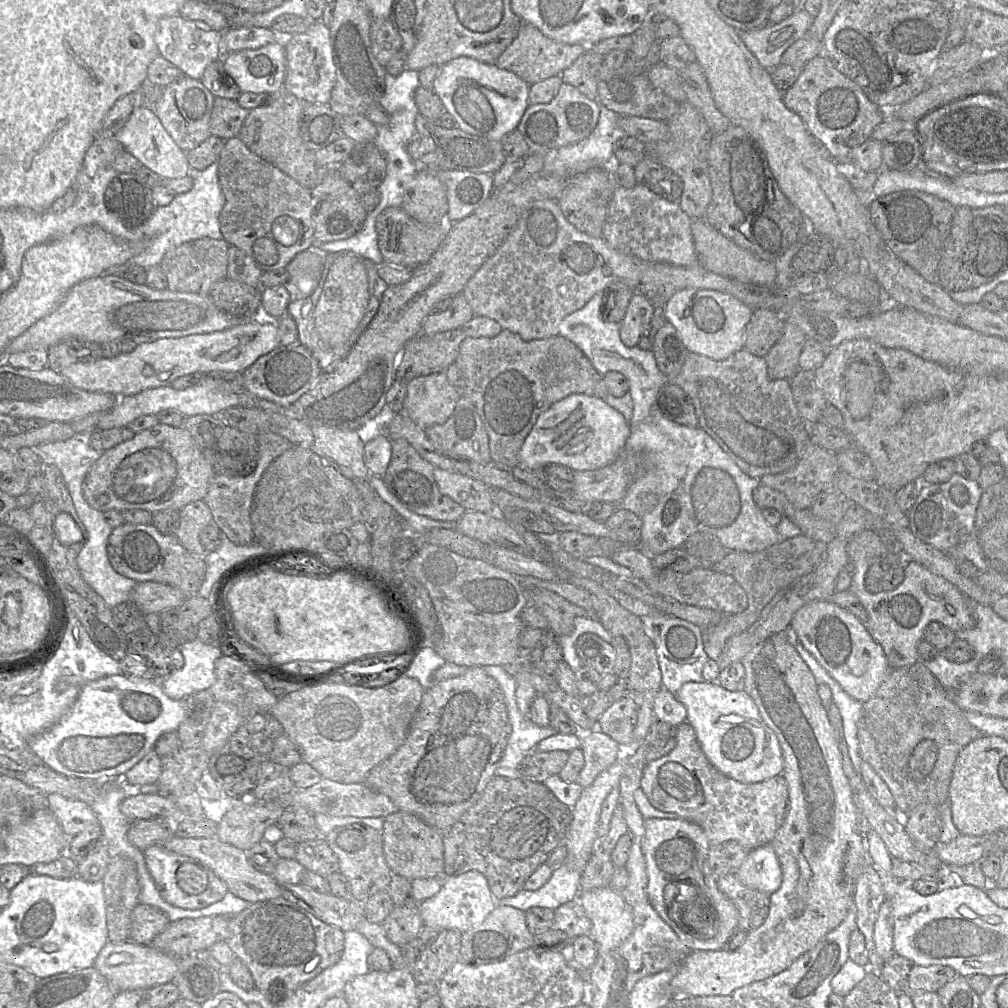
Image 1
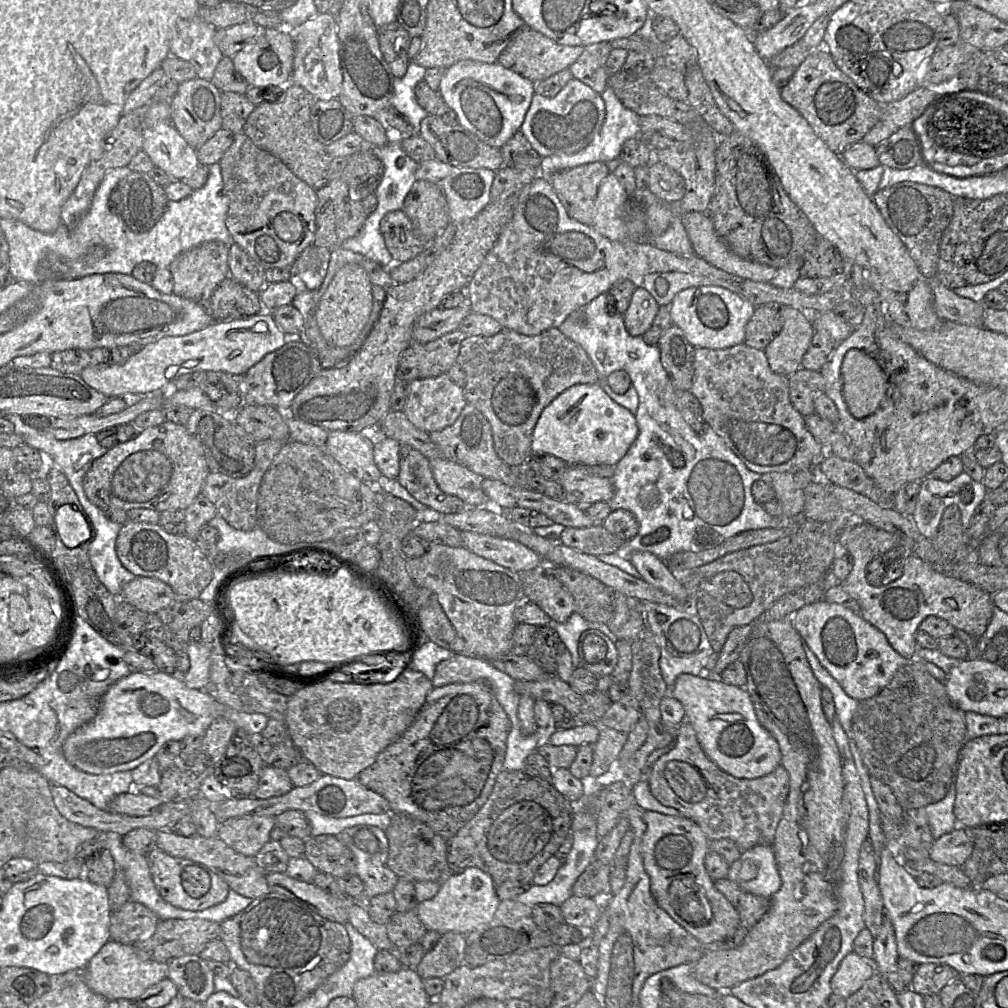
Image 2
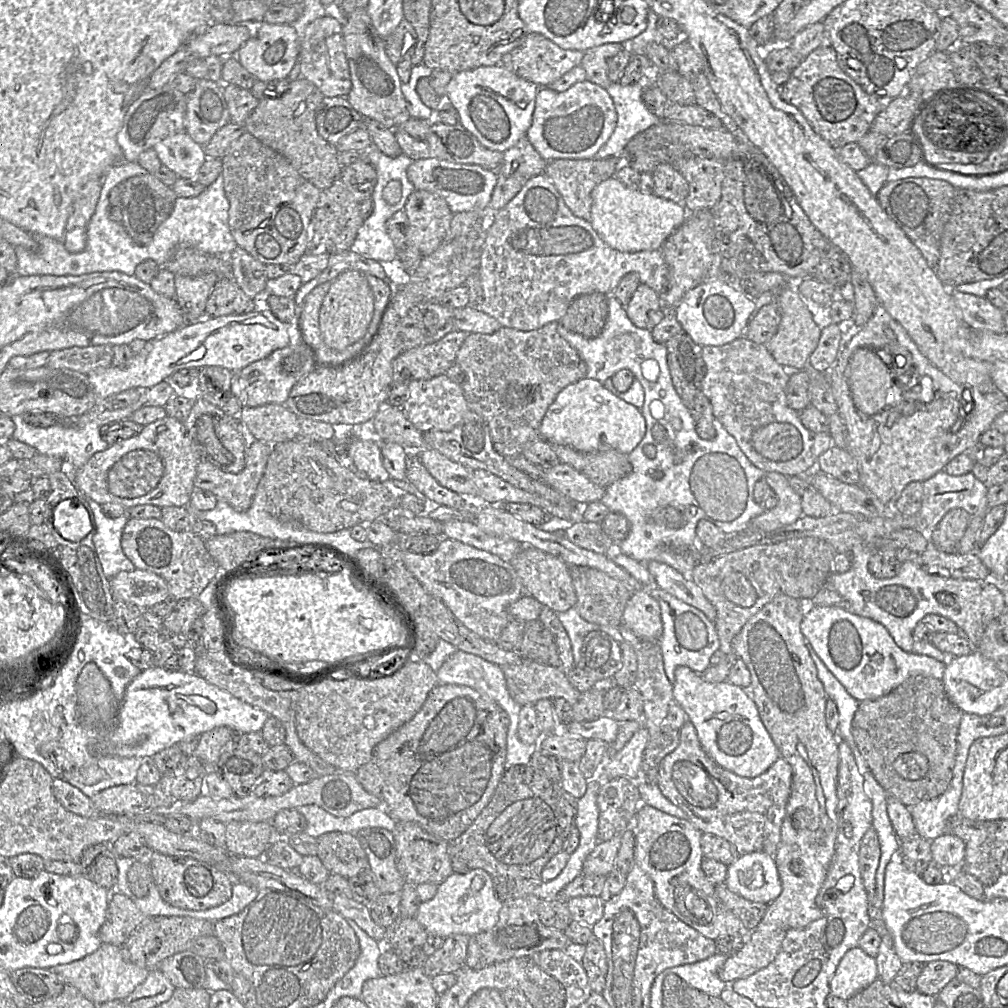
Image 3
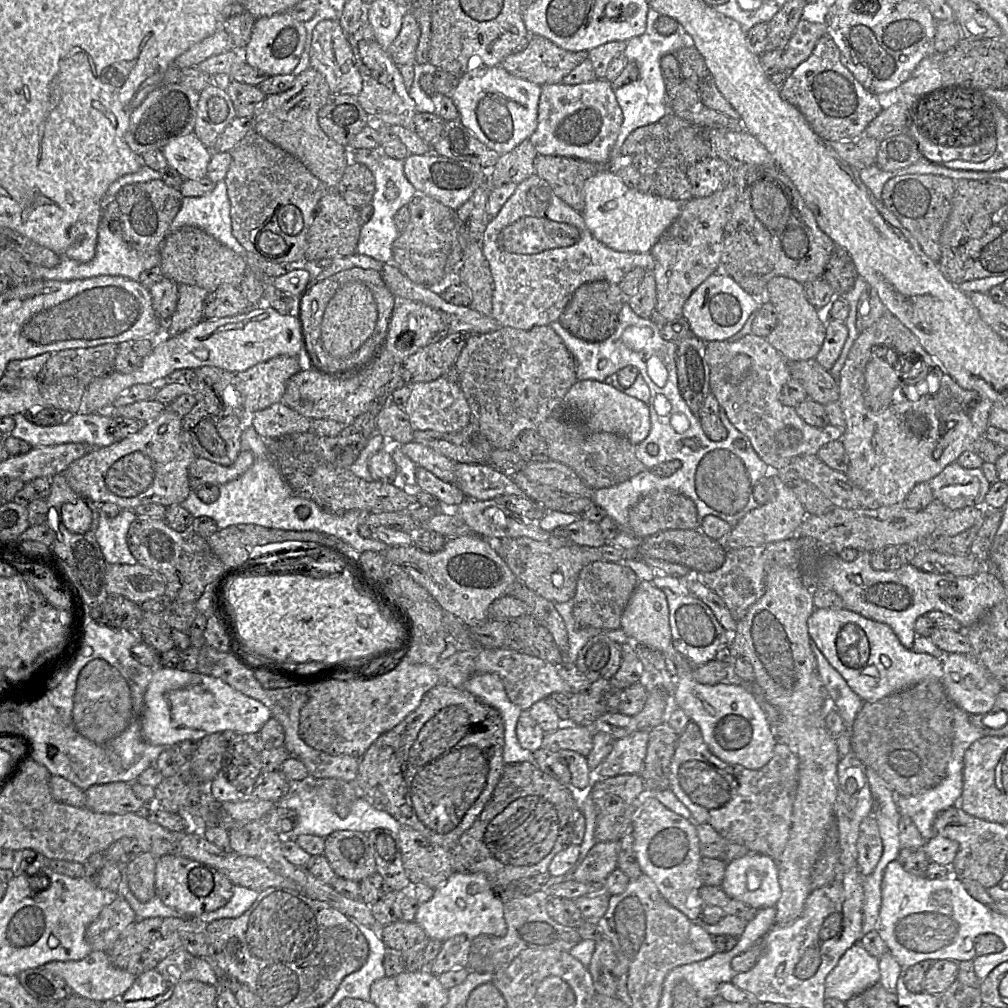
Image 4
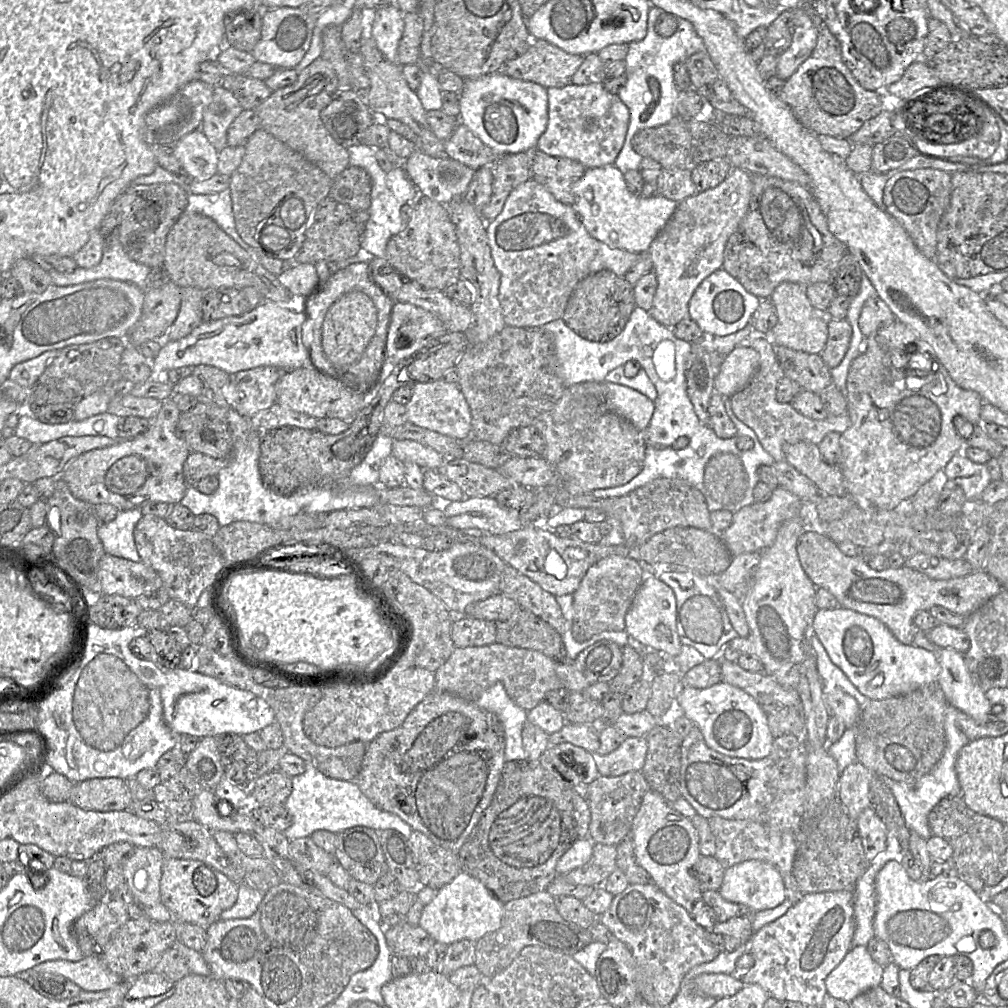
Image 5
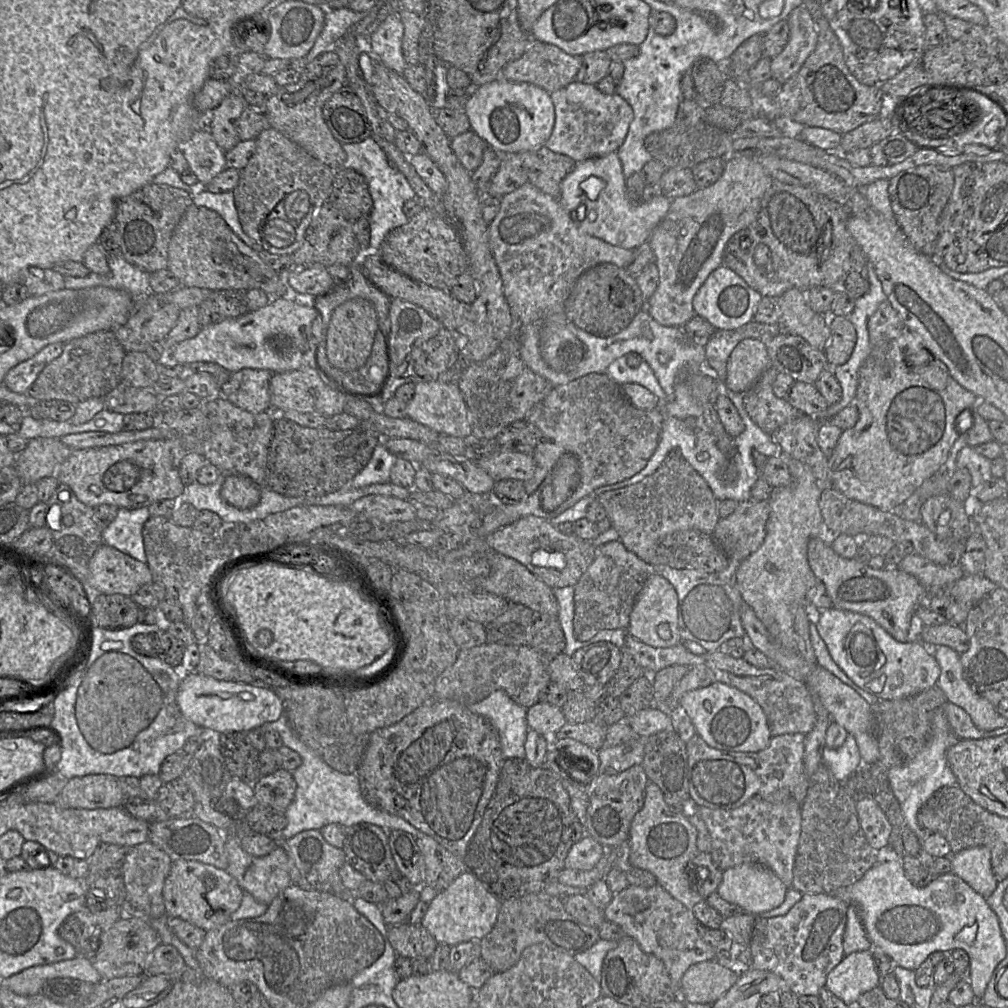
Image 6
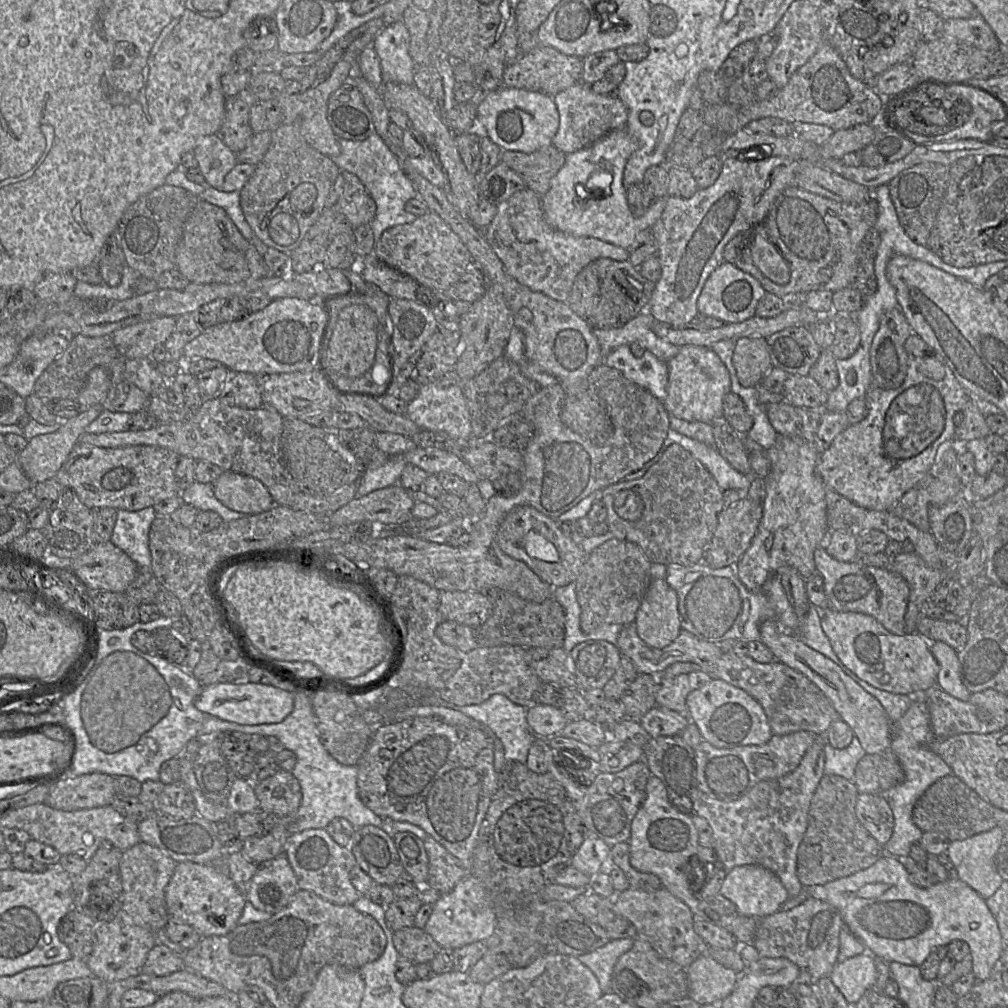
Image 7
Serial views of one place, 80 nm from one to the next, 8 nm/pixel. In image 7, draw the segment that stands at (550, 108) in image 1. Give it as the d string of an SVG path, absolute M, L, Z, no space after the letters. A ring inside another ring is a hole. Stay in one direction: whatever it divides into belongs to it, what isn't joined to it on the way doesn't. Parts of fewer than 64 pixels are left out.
M576 83L552 97L559 112L559 128L552 146L565 154L583 149L613 130L626 128L628 109L623 101L597 94L589 84Z

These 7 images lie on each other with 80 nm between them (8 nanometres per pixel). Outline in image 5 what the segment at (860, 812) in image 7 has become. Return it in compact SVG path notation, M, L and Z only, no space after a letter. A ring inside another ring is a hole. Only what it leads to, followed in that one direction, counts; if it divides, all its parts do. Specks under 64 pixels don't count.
M872 806L862 811L857 824L865 856L871 862L886 848L887 826Z

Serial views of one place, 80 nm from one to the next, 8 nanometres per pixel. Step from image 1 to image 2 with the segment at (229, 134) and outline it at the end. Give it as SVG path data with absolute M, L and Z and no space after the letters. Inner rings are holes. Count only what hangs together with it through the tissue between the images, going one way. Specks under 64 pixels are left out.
M222 92L221 93L221 117L222 127L232 131L234 134L242 132L243 126L255 109L244 94L235 92Z

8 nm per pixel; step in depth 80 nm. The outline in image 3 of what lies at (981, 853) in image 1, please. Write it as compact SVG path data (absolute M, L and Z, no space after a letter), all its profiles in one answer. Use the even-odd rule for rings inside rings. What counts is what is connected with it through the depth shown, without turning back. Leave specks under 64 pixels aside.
M946 833L931 841L932 862L943 869L961 867L965 857L965 843L957 836Z

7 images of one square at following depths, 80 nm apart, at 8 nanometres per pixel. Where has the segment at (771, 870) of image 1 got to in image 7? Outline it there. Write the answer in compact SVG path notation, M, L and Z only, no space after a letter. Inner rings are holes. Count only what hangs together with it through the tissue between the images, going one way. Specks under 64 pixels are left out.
M759 865L732 868L719 893L736 905L739 914L756 918L776 913L790 897L779 877Z

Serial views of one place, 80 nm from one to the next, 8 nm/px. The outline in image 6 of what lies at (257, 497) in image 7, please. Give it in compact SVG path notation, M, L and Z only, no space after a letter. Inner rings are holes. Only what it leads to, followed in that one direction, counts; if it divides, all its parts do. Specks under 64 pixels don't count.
M227 473L220 495L225 502L236 508L251 508L260 500L260 486L249 477Z

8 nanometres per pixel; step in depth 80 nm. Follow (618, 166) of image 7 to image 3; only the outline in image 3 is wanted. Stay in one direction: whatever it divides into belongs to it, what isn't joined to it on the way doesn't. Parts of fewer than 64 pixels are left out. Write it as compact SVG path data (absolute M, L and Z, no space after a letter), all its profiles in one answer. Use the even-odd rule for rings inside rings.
M615 176L599 183L591 198L592 228L607 245L621 252L659 250L688 216L683 204L630 189Z

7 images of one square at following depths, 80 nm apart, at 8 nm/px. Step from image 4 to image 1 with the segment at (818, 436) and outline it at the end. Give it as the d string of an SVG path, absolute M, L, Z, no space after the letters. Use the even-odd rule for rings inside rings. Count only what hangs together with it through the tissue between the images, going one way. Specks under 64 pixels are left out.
M745 348L721 361L690 352L680 373L669 382L681 387L690 398L698 419L698 427L711 436L741 471L751 478L759 479L764 475L790 470L811 440L809 425L795 405L790 381L772 380L768 376L765 358L755 356Z

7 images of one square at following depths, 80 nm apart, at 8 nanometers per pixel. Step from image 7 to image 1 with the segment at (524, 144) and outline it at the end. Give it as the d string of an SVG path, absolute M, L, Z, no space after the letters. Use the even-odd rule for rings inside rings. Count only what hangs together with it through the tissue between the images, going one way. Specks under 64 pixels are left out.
M458 57L440 66L432 88L456 120L457 128L495 141L517 130L530 105L529 89L530 84L515 73L470 57Z

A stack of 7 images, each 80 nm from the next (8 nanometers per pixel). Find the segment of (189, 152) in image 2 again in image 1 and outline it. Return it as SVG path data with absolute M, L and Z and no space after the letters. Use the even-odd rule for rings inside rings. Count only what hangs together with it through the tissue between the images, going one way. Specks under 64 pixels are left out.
M138 107L133 110L128 120L116 134L124 151L137 158L144 167L155 172L162 179L177 179L189 174L186 152L181 150L161 124L153 107Z

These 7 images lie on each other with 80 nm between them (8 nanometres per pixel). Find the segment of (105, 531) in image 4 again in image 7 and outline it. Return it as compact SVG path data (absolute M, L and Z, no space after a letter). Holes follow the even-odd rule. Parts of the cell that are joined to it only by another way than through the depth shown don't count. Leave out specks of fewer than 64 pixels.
M153 506L139 511L117 510L117 520L110 541L123 550L140 570L151 569L149 530L156 517Z

